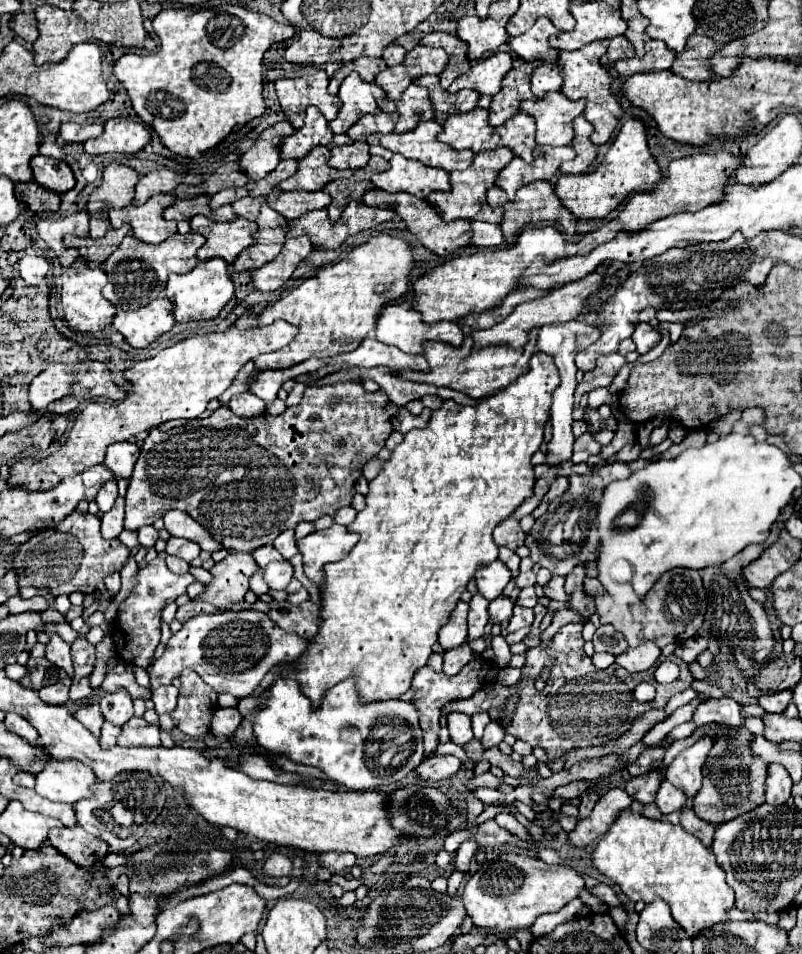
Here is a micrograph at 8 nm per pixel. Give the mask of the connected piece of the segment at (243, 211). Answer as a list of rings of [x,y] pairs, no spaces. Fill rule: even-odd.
[[[247,196],[247,198],[241,198],[241,200],[233,202],[233,210],[235,210],[237,216],[253,222],[257,218],[257,214],[259,214],[261,204],[265,204],[265,202],[267,202],[267,198],[251,198],[251,196]]]

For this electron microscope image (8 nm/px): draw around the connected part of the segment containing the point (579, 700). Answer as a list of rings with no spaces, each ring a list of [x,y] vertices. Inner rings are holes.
[[[581,622],[567,624],[555,634],[549,648],[537,646],[527,650],[527,662],[523,668],[523,674],[527,678],[521,680],[521,696],[513,716],[513,724],[507,726],[507,732],[513,734],[515,738],[521,738],[529,742],[531,746],[543,746],[551,760],[559,758],[561,754],[573,748],[597,746],[601,742],[619,738],[621,734],[625,734],[625,730],[629,730],[629,726],[633,724],[633,718],[645,714],[645,710],[665,708],[671,696],[687,690],[691,682],[695,680],[681,658],[677,658],[677,666],[681,674],[671,684],[659,684],[653,676],[653,672],[665,658],[659,658],[659,662],[647,672],[637,672],[637,674],[629,674],[617,664],[609,666],[607,670],[597,670],[591,658],[585,656],[583,652],[581,628],[583,628]],[[549,662],[553,662],[549,682],[543,692],[537,692],[533,686],[533,680],[539,676],[541,668],[547,666]],[[639,682],[649,682],[655,686],[657,696],[651,702],[641,704],[635,700],[633,690]]]

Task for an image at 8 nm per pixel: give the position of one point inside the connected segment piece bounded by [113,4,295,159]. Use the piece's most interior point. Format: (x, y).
(206, 79)

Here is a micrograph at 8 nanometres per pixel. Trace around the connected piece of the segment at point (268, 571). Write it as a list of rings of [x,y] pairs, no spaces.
[[[287,560],[281,562],[271,562],[265,568],[265,582],[269,584],[269,588],[273,590],[285,590],[293,578],[293,566]]]

